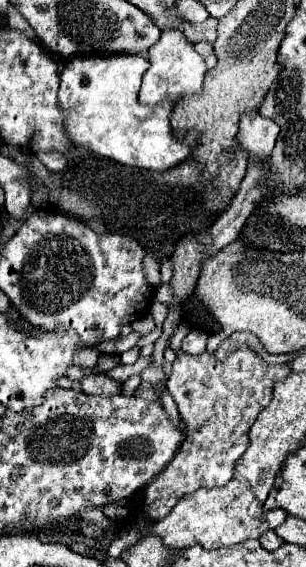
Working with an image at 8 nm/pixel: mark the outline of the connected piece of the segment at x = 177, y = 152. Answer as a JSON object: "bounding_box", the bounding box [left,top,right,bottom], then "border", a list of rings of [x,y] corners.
{"bounding_box":[59,55,199,171],"border":[[[111,55],[111,57],[77,57],[69,59],[61,71],[61,87],[59,87],[59,107],[67,111],[63,119],[65,133],[75,147],[87,149],[95,155],[107,157],[127,167],[143,167],[151,171],[165,171],[189,157],[193,143],[197,143],[199,135],[189,133],[185,139],[177,139],[169,125],[169,115],[173,111],[173,103],[165,101],[157,107],[145,107],[139,103],[139,87],[141,77],[149,69],[149,61],[143,55]]]}

